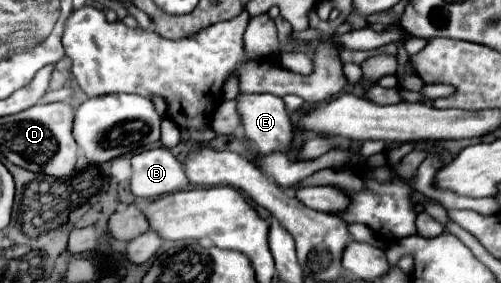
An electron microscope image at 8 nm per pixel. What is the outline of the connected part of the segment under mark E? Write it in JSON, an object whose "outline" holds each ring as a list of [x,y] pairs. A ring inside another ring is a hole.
{"outline":[[[239,93],[237,111],[245,137],[255,143],[261,155],[269,155],[279,151],[283,145],[291,145],[293,123],[281,97],[269,93]]]}

